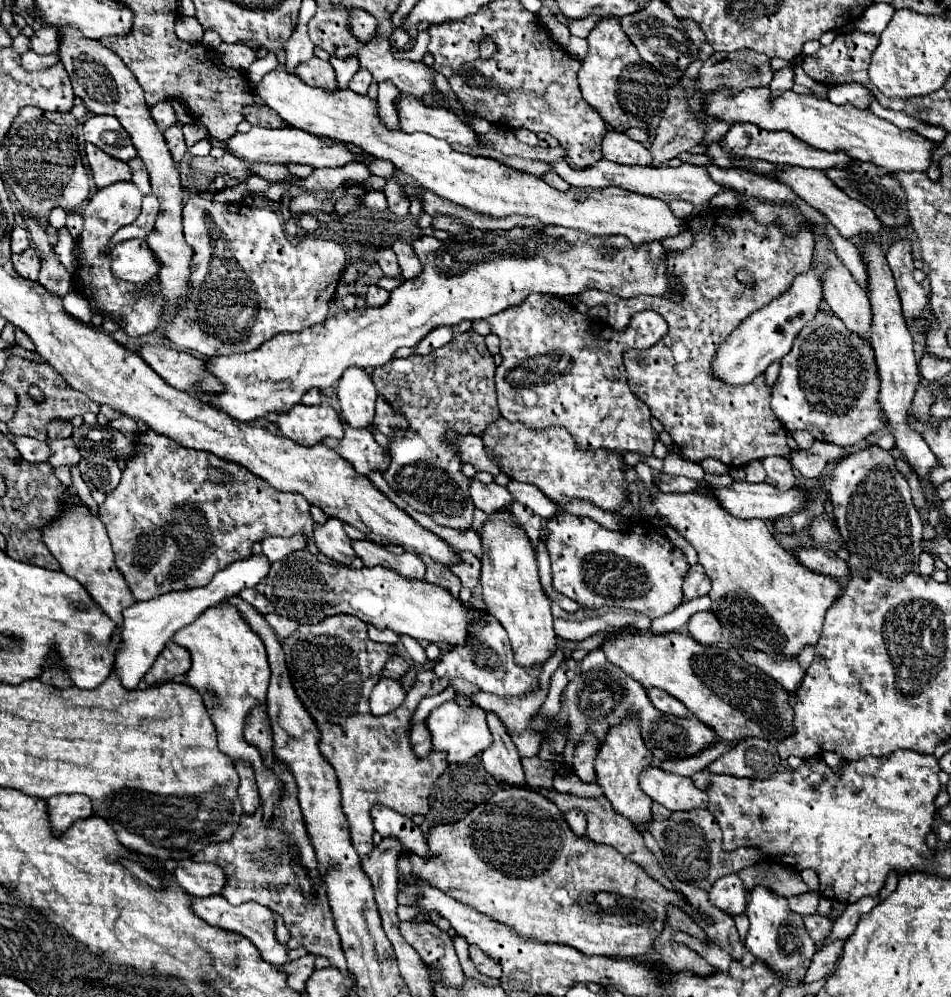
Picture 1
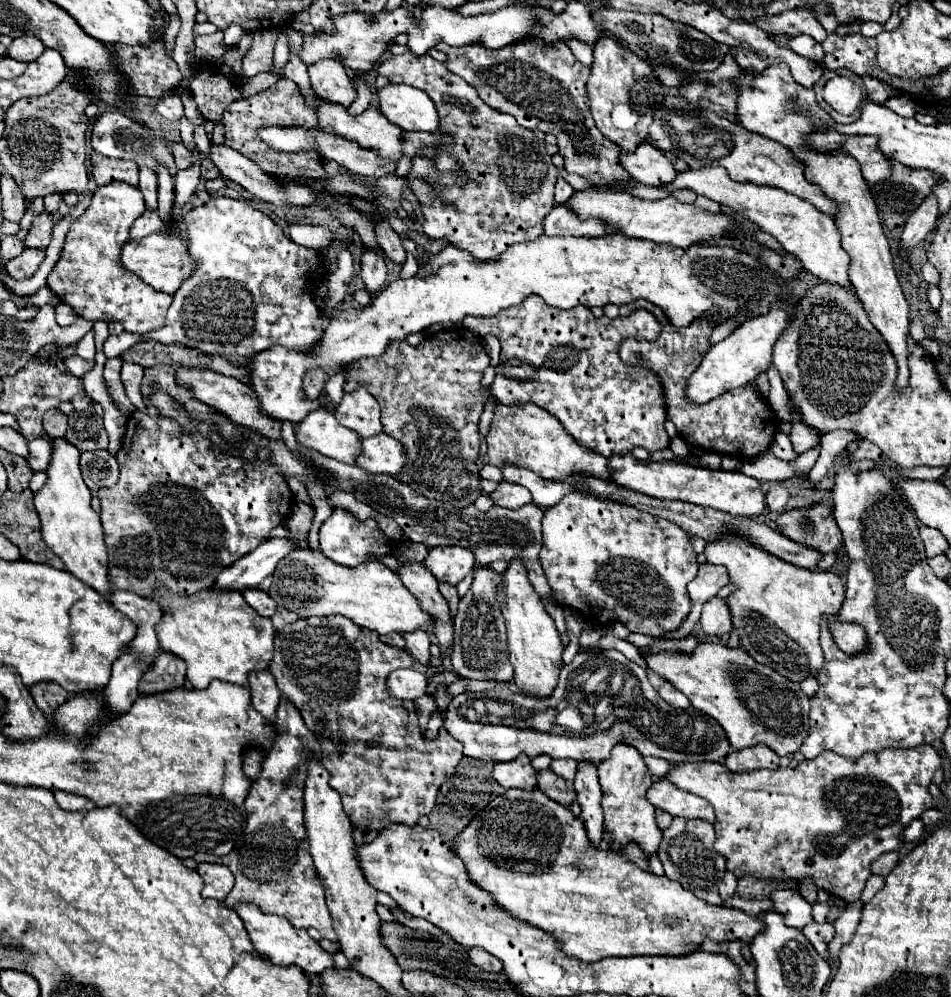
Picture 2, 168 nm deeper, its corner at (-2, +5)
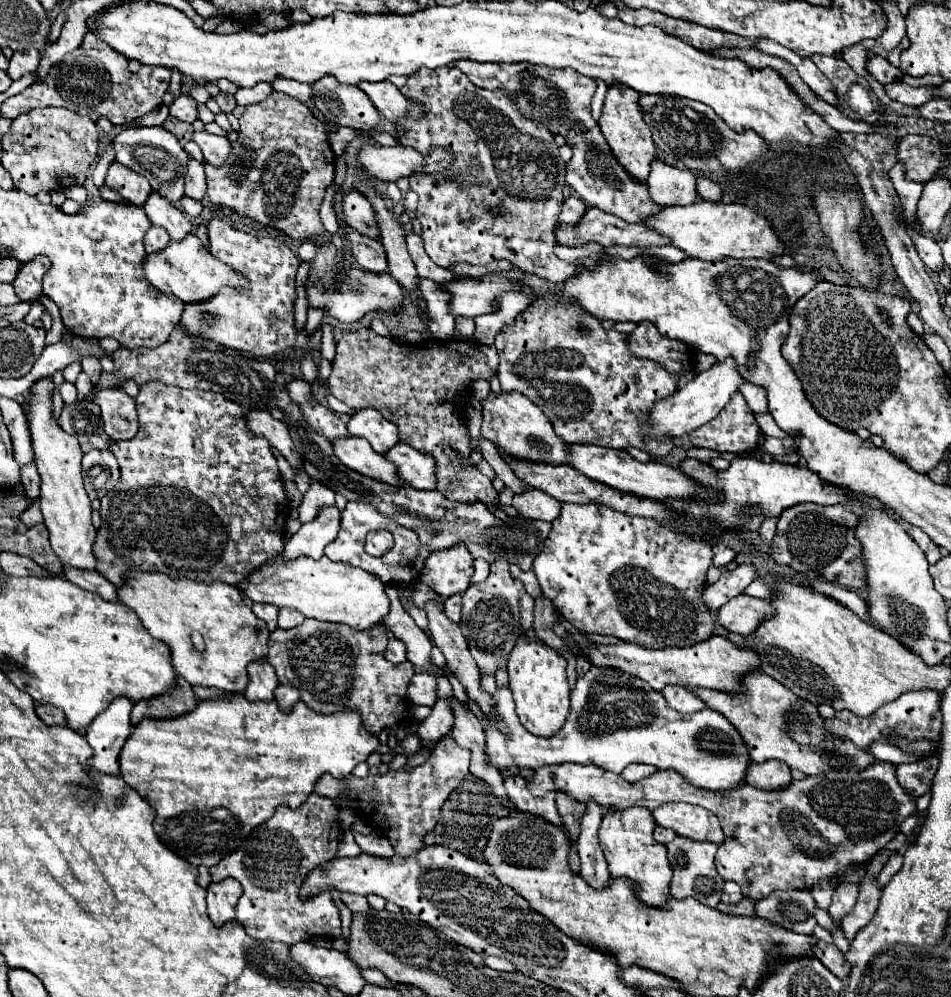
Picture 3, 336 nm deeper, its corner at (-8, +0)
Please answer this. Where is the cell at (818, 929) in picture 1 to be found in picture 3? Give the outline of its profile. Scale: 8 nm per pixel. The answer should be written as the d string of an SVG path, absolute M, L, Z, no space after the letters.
M818 941L814 945L814 951L812 951L838 979L844 979L848 977L850 973L850 963L844 959L844 953L832 945L832 943L824 943L824 941Z

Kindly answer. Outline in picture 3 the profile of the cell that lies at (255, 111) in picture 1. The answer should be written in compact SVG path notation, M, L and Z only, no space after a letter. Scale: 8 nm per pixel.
M276 91L270 93L264 101L248 107L236 107L232 113L240 121L240 137L236 139L236 143L232 143L232 153L224 167L216 169L206 165L208 199L212 203L230 207L232 211L246 215L258 223L272 225L292 239L310 239L314 235L322 235L324 225L320 221L320 205L324 201L326 189L334 181L336 161L324 133L324 125L312 115L312 111L304 103Z

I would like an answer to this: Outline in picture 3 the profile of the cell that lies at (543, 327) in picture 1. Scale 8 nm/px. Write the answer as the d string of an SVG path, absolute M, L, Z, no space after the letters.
M538 299L520 313L512 325L504 325L496 335L496 349L500 355L498 379L504 393L518 391L526 395L534 405L538 405L544 415L552 421L554 431L564 443L592 443L612 449L638 447L646 451L652 459L666 457L674 443L670 437L642 437L642 427L648 423L650 409L660 401L670 397L680 379L668 375L668 371L654 361L634 359L626 347L626 335L616 329L604 329L598 319L588 315L576 305L564 305L552 299Z

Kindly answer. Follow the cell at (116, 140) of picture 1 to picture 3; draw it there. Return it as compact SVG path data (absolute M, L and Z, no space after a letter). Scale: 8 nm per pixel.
M126 125L112 141L116 151L116 161L124 167L144 175L150 185L160 191L170 203L178 203L184 197L184 175L186 175L186 163L188 155L180 147L178 139L166 131L164 127L138 127L138 125Z

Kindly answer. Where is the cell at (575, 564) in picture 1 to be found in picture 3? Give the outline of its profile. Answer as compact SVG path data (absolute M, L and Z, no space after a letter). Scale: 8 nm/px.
M564 503L558 519L552 521L552 531L534 559L532 569L540 581L544 597L548 597L558 613L576 629L584 633L616 635L628 643L662 649L668 645L694 645L712 635L714 619L700 597L710 565L712 545L706 541L674 533L654 519L632 517L604 505Z

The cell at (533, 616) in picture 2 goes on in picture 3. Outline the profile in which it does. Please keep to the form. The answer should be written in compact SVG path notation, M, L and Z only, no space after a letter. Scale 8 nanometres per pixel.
M520 633L510 659L508 659L508 677L510 689L516 701L516 713L522 725L540 737L550 737L564 725L570 701L570 687L566 679L566 659L540 639L528 639L526 633Z

